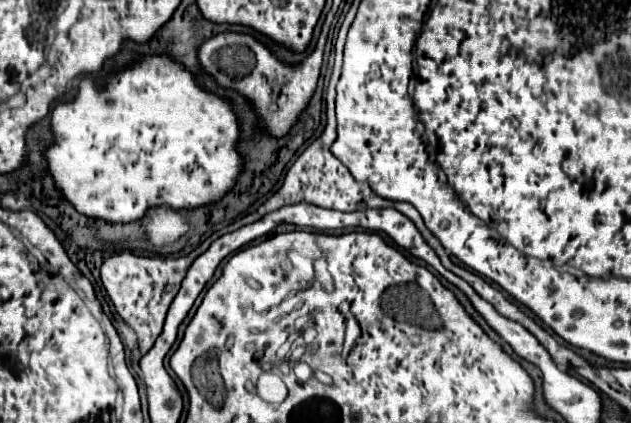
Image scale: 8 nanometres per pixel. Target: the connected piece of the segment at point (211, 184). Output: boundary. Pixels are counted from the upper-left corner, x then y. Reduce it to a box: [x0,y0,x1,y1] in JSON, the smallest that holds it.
[47,56,241,222]

